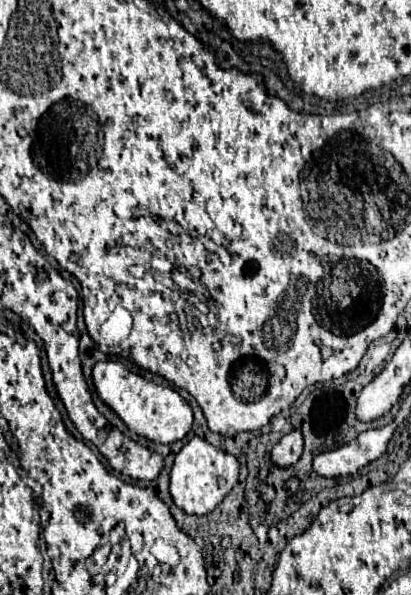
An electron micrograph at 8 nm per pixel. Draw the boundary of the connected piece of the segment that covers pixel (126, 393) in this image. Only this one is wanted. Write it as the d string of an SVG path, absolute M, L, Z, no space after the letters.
M99 361L93 367L93 385L101 401L109 405L131 431L149 441L175 443L183 439L193 425L193 411L177 391L133 375L117 361Z

